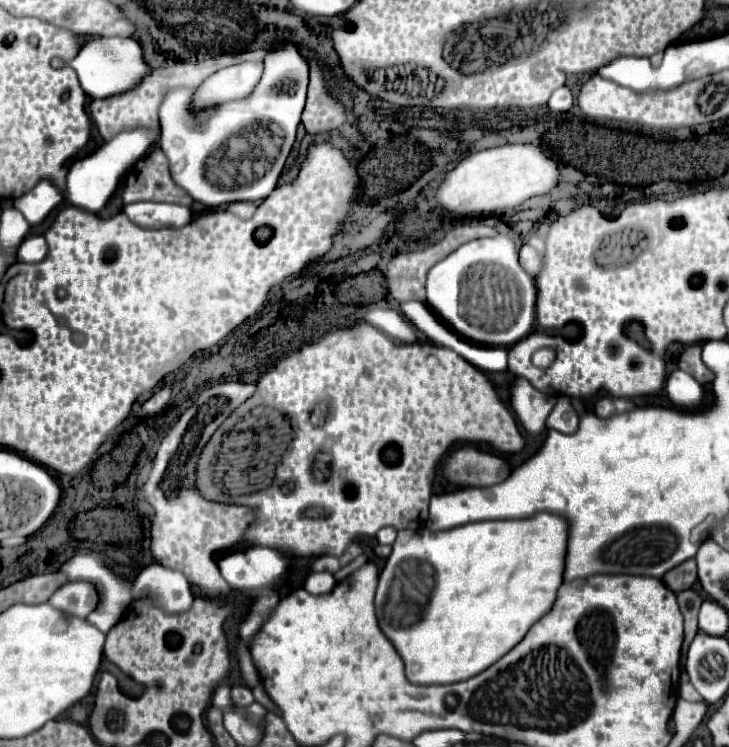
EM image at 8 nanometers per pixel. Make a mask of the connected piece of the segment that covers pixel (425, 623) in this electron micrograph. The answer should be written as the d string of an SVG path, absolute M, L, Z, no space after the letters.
M536 514L534 518L526 518L526 520L472 522L472 524L464 524L452 530L444 530L444 532L430 532L428 528L400 530L394 542L392 554L386 558L384 570L380 572L374 604L376 604L376 616L378 616L380 630L396 646L400 658L404 660L406 678L412 684L454 684L454 682L472 678L474 674L480 674L482 670L492 666L502 654L512 650L522 640L526 630L546 612L546 608L552 606L556 598L556 590L562 584L562 554L566 554L566 524L562 522L562 518L552 516L552 514Z

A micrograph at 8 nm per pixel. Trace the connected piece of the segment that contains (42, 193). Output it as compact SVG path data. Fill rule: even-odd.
M42 178L42 182L38 182L30 192L16 198L14 206L34 226L40 224L50 214L50 210L62 202L62 198L62 188L54 186L50 178Z

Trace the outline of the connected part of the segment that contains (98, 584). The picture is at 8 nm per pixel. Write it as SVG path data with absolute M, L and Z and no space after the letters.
M94 553L76 554L76 556L68 558L68 560L64 560L64 562L58 566L58 572L62 572L70 582L84 580L84 582L94 584L94 588L98 590L98 598L100 598L100 600L98 600L96 610L94 610L86 620L88 620L92 626L96 626L100 632L104 632L104 634L120 620L122 608L130 604L130 586L132 586L132 582L126 582L126 580L118 578L112 570L108 570L108 568L102 564L100 557Z

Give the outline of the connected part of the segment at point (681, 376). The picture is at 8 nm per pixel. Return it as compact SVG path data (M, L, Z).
M674 370L668 376L666 394L680 408L696 408L702 404L702 398L704 398L704 390L696 382L696 378L682 370Z

